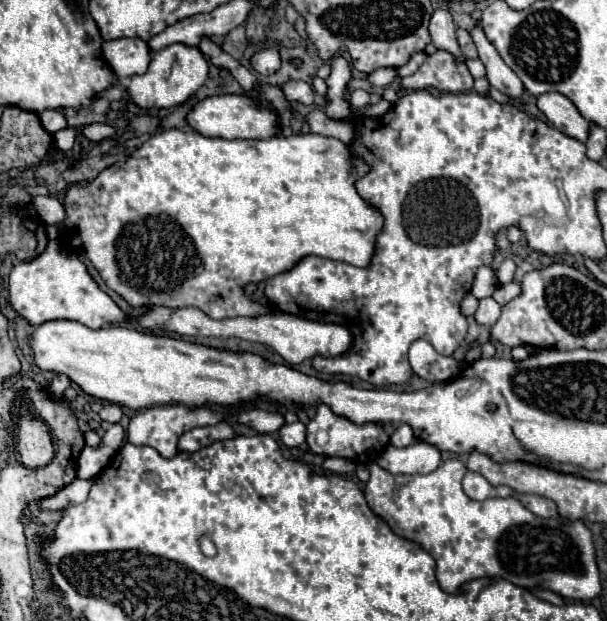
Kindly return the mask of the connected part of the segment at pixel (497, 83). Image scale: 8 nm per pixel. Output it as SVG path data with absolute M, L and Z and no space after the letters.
M478 26L474 28L472 32L472 38L474 38L474 44L478 48L478 54L480 54L480 60L482 64L486 66L486 78L490 82L490 86L498 88L502 94L514 98L514 100L520 100L522 102L522 94L524 94L524 86L520 82L520 78L512 72L512 68L508 68L504 64L504 60L500 58L498 50L488 42L484 30Z

